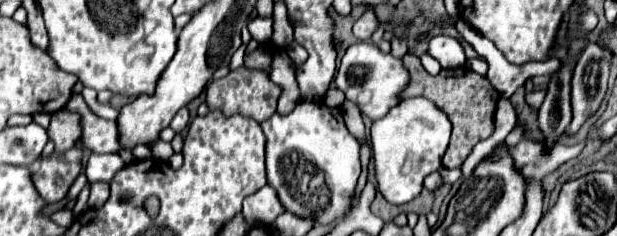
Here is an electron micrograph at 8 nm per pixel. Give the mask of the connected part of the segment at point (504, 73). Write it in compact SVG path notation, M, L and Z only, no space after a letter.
M459 19L459 23L455 27L461 33L461 37L477 51L477 55L483 57L489 63L487 79L501 93L501 97L511 97L521 85L525 85L525 81L529 77L535 77L535 75L551 75L551 73L555 73L557 65L561 65L559 59L531 61L531 63L525 63L521 67L519 65L513 65L513 63L509 63L505 59L505 55L489 39L485 39L477 31L473 31L465 21Z

